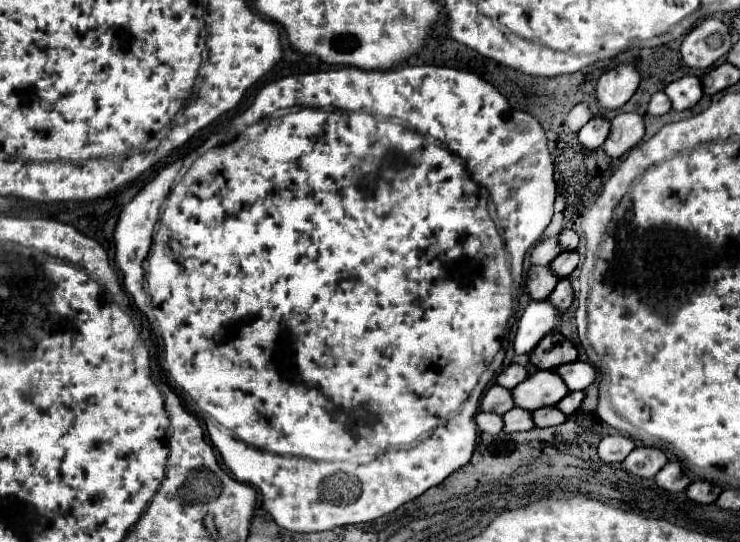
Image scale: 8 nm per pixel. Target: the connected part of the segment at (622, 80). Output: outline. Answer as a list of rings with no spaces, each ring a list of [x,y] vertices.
[[[620,64],[600,76],[596,84],[596,102],[606,110],[618,110],[634,96],[638,84],[640,74],[636,68]]]

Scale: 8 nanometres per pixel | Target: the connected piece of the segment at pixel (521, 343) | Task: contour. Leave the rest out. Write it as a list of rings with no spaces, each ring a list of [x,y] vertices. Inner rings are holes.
[[[548,300],[530,302],[518,322],[518,330],[514,336],[514,352],[516,354],[532,352],[538,340],[542,340],[546,332],[552,332],[556,328],[560,328],[560,318],[554,312],[554,306]]]

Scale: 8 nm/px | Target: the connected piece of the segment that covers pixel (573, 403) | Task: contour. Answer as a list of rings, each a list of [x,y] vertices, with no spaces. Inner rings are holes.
[[[570,392],[570,394],[566,394],[566,396],[556,404],[556,408],[558,408],[560,412],[564,412],[566,416],[570,416],[570,414],[574,414],[574,412],[580,408],[584,396],[586,396],[586,392]]]

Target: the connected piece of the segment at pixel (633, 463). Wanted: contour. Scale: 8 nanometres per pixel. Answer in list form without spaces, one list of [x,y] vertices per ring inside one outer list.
[[[638,446],[630,452],[630,456],[624,460],[624,468],[640,478],[652,478],[664,464],[668,462],[666,454],[658,448]]]

